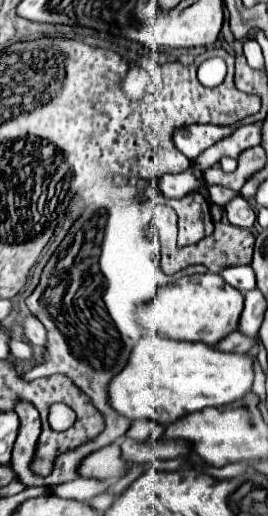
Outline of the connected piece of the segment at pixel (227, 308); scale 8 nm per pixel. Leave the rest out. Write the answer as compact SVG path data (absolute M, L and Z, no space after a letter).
M192 274L160 288L152 302L140 306L138 322L146 330L158 330L158 334L172 340L200 340L216 346L222 338L238 330L242 306L242 292L226 284L220 274Z

